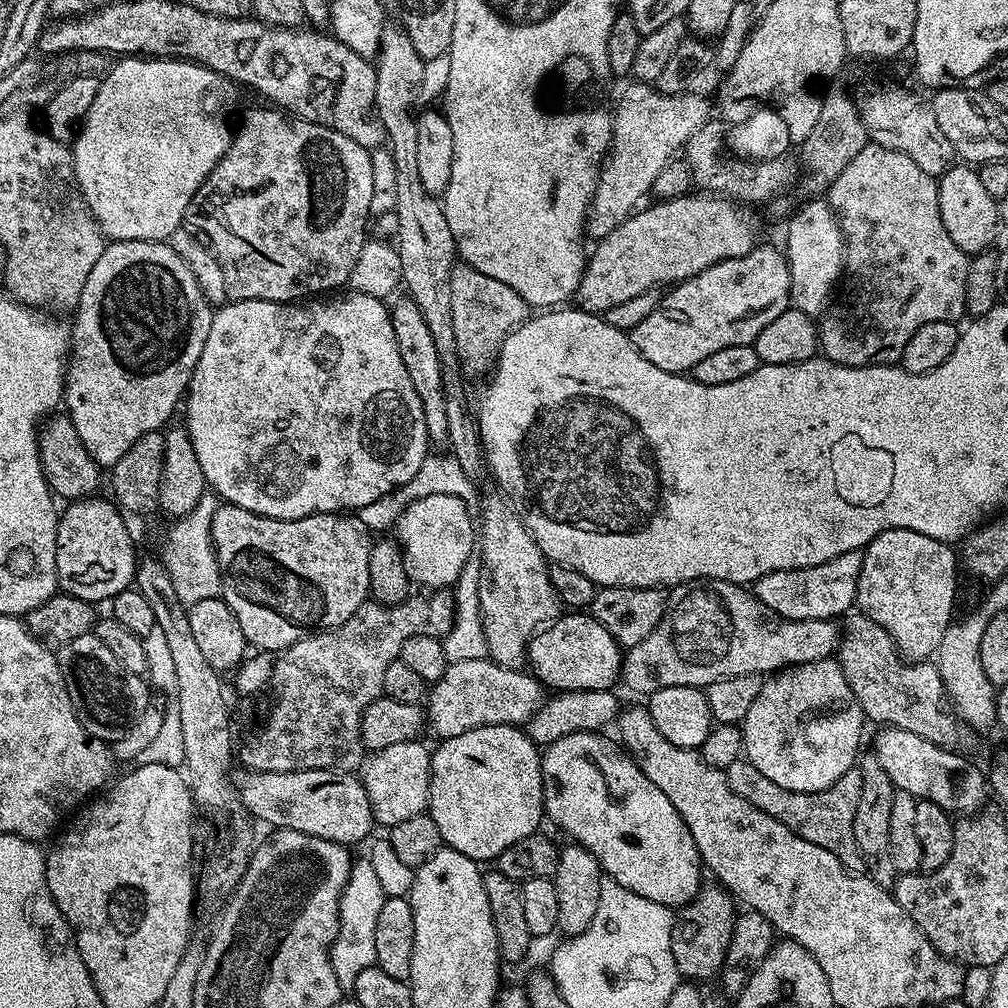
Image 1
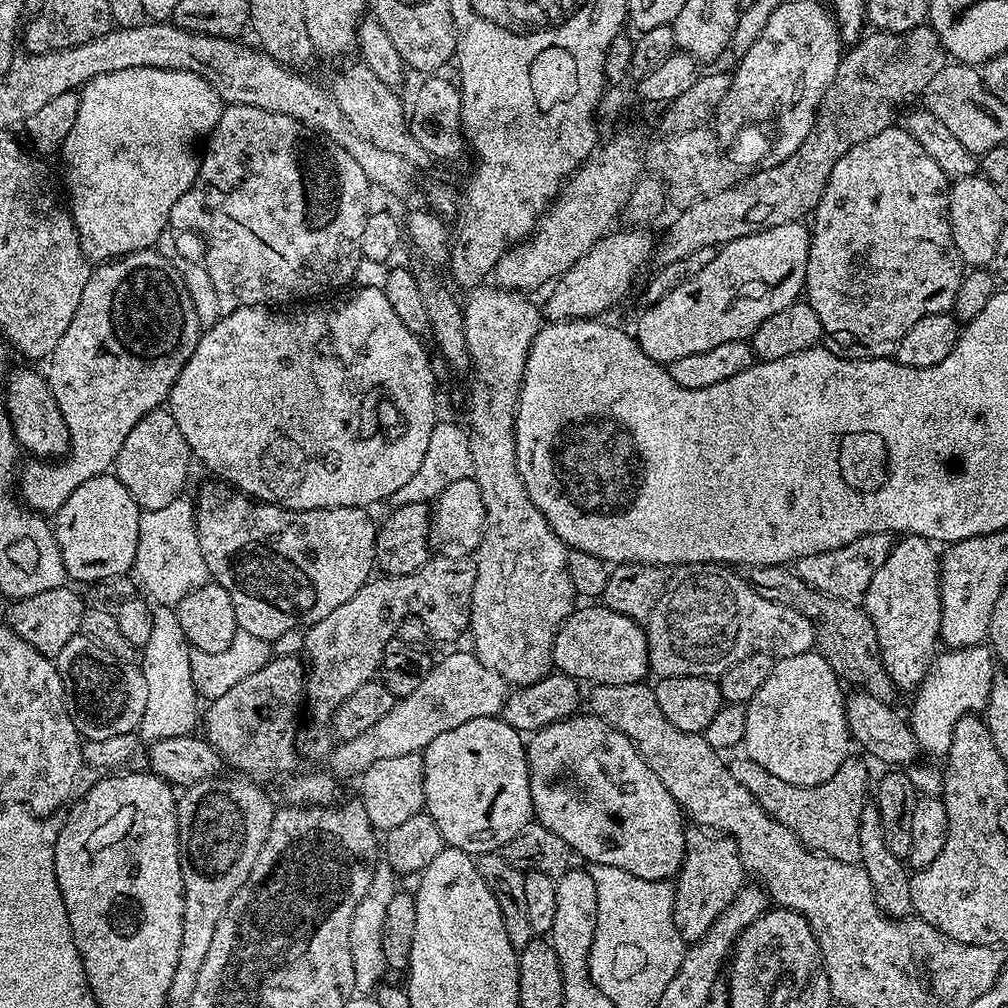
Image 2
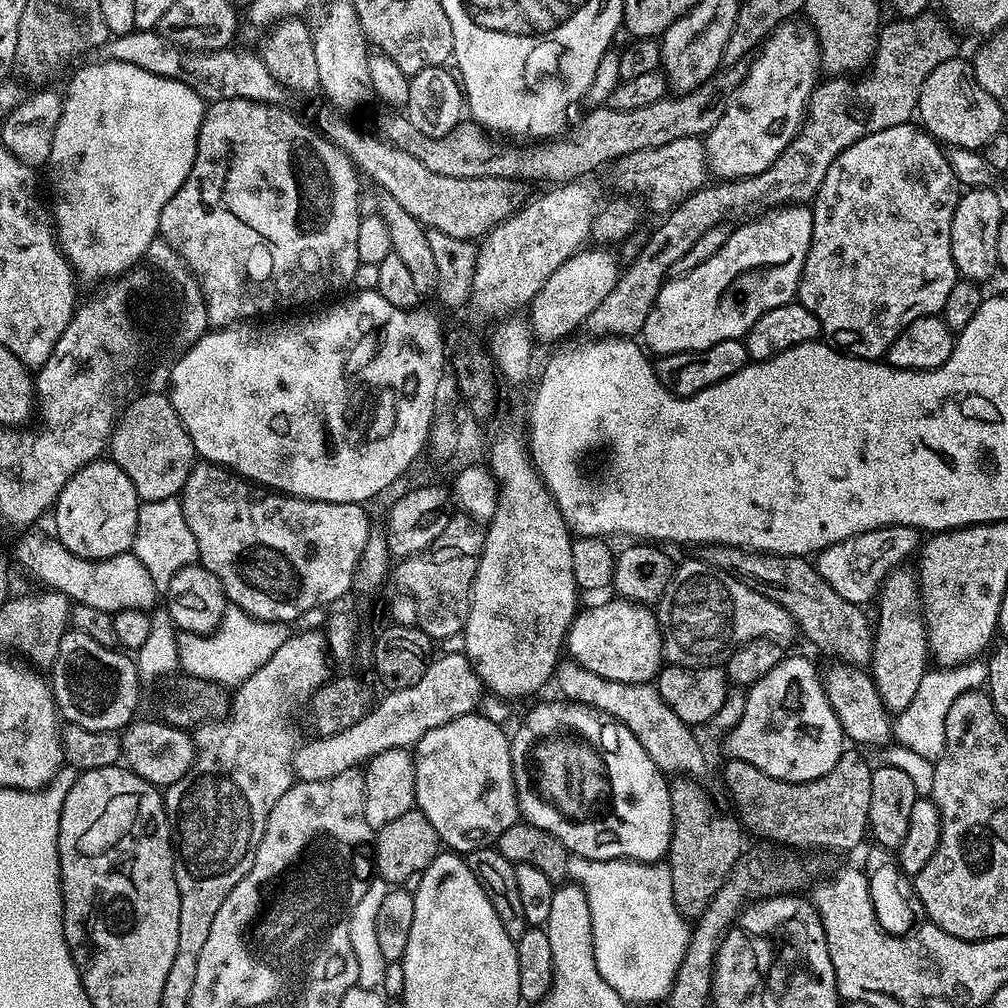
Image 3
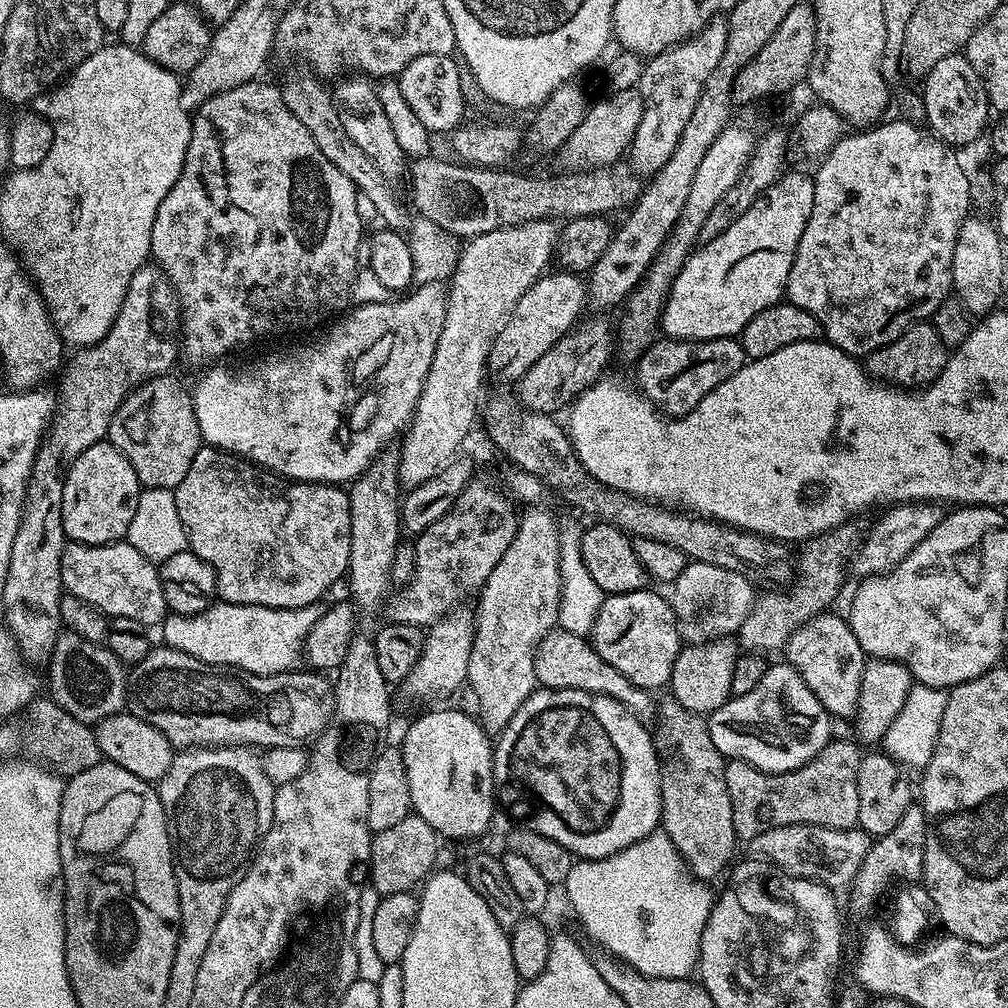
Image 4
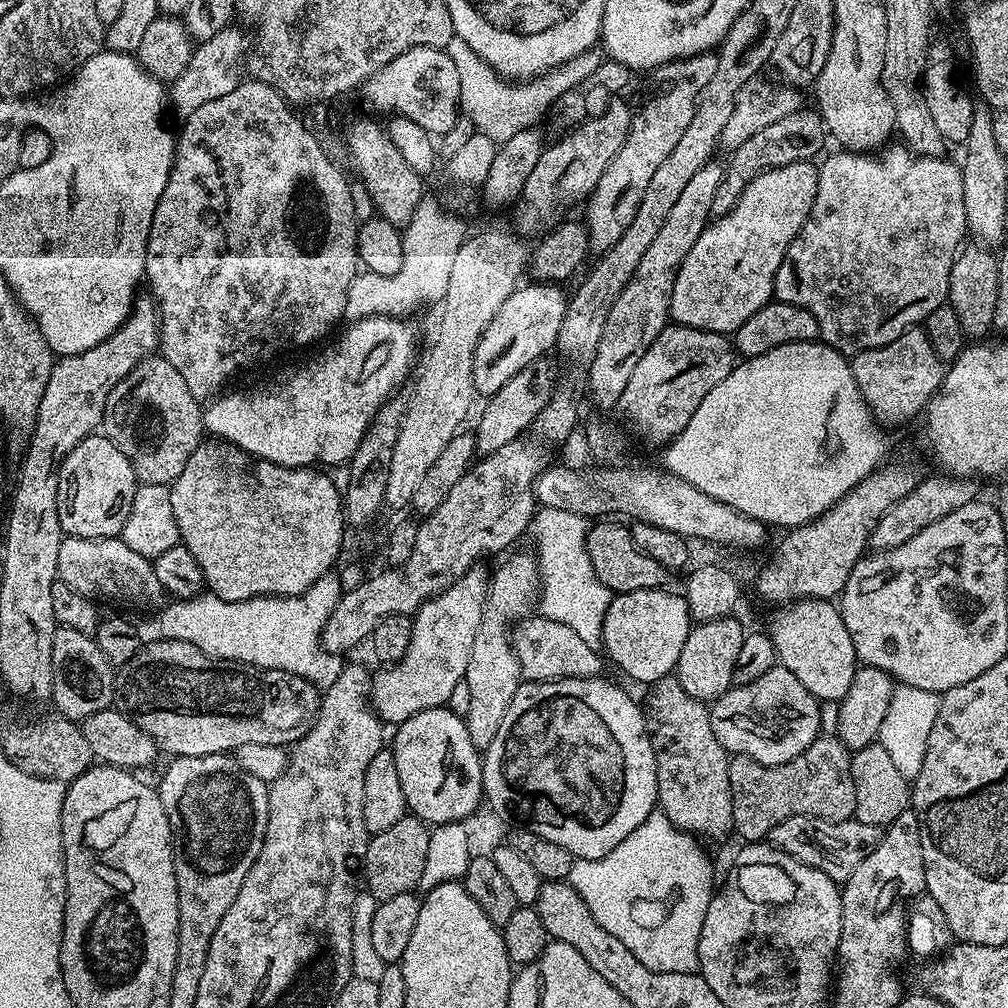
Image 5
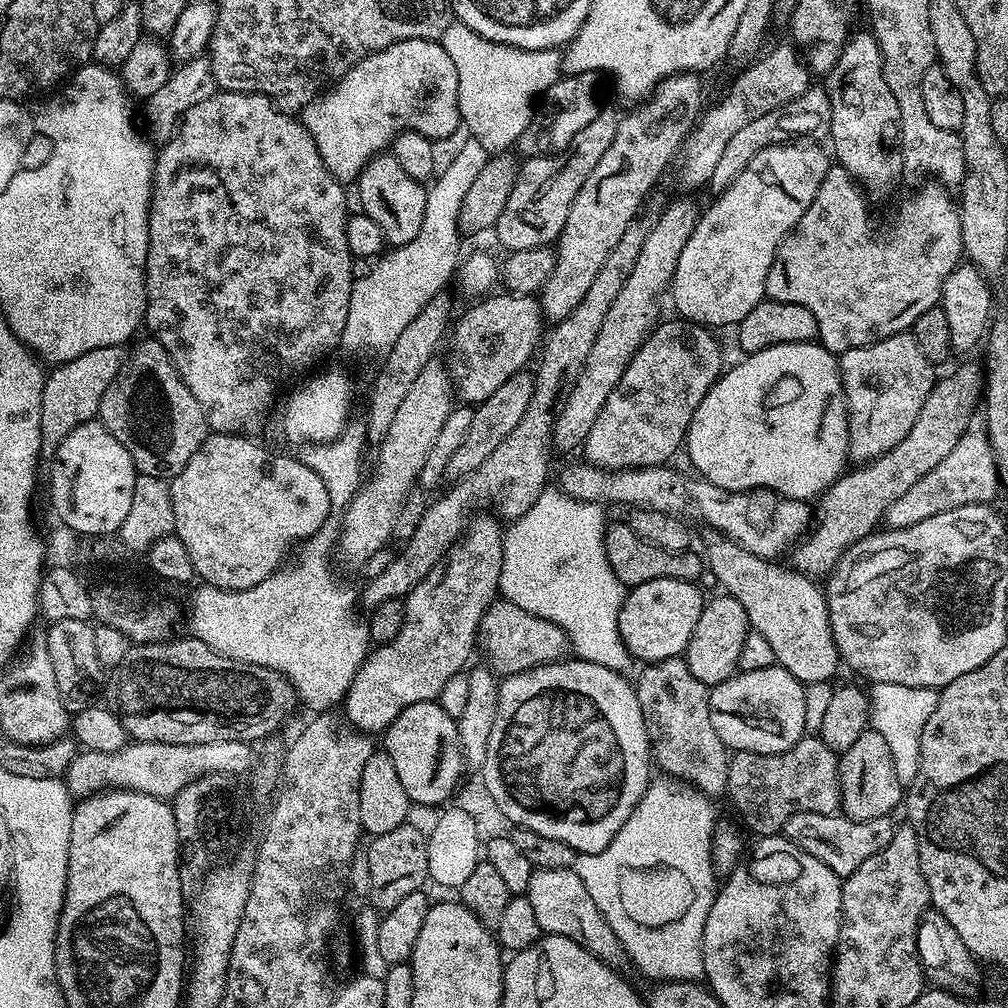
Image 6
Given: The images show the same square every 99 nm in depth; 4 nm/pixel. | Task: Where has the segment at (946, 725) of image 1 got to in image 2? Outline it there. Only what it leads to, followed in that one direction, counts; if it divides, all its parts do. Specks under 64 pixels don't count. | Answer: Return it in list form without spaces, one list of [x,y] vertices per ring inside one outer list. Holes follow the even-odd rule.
[[[783,564],[749,567],[746,579],[753,588],[760,591],[762,598],[770,598],[774,602],[790,606],[810,618],[810,622],[816,627],[816,648],[824,655],[826,662],[830,662],[830,666],[845,685],[853,684],[853,689],[868,692],[885,702],[893,699],[891,696],[894,685],[886,674],[886,666],[880,657],[878,634],[863,607],[811,588],[796,571]]]

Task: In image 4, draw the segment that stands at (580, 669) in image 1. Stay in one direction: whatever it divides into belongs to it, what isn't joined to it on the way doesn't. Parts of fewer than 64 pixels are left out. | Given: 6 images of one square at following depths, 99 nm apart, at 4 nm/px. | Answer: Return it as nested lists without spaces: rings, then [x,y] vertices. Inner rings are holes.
[[[648,591],[605,595],[590,633],[590,643],[593,650],[631,684],[655,690],[671,681],[682,641],[676,629],[671,603],[665,597],[663,600],[658,593]]]

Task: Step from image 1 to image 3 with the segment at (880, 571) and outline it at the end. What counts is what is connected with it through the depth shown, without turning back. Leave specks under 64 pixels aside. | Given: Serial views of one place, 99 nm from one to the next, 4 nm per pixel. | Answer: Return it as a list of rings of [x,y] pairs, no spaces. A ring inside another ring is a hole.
[[[897,570],[884,579],[878,592],[880,621],[875,621],[872,637],[872,659],[870,675],[884,707],[895,714],[910,706],[924,673],[930,668],[928,633],[923,615],[918,608],[918,580],[905,570]],[[916,608],[916,612],[914,611]]]

